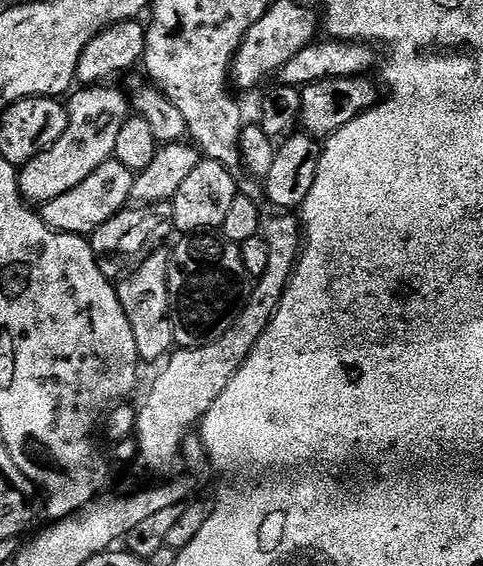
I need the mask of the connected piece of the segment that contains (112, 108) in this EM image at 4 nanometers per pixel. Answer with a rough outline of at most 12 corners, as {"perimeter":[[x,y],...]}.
{"perimeter":[[112,85],[68,95],[67,132],[20,167],[40,208],[115,152],[131,102]]}

